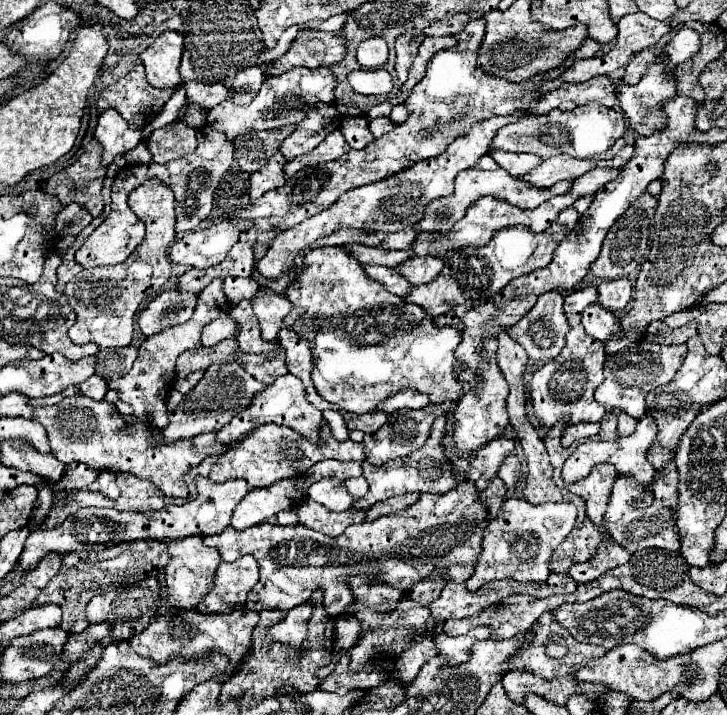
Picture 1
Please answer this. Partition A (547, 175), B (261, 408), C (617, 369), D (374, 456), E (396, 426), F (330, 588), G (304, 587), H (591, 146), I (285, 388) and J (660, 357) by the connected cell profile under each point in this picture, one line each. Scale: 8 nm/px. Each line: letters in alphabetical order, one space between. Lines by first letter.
A
B I
C J
D E
F G
H

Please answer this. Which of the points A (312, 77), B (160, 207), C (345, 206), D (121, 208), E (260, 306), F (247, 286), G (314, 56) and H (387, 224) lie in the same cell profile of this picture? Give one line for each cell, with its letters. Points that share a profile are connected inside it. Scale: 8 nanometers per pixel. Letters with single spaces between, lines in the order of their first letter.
A
B
C H
D
E
F
G

